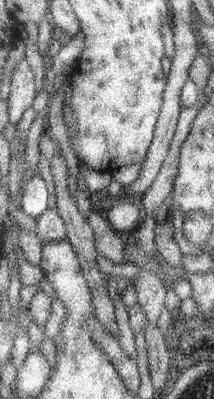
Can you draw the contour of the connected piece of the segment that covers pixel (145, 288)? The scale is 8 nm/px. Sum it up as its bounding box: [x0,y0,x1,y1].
[132,269,167,323]

